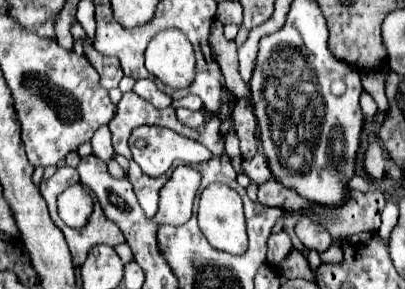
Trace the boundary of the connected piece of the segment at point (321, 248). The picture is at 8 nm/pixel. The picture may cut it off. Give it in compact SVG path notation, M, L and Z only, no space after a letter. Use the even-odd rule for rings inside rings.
M301 216L295 224L295 234L299 236L299 240L309 248L309 250L317 250L317 252L325 252L331 244L333 238L329 236L329 232L315 220L311 220L309 216Z

